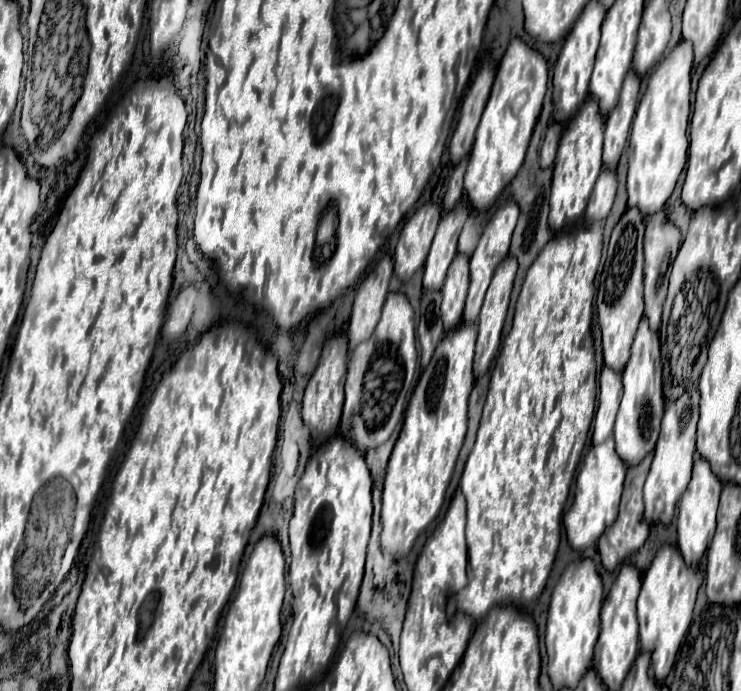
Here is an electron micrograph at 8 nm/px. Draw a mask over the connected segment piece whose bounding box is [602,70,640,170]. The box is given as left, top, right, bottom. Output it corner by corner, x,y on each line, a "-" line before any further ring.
630,70
622,86
620,102
606,120
604,154
602,154
606,170
616,170
618,160
624,152
624,146
626,146
626,140
632,128
632,118
638,106
638,92
640,92
640,78
636,76
634,70

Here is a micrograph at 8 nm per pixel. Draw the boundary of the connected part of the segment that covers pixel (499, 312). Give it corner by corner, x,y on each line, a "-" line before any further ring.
506,258
486,292
486,300
480,312
478,322
478,344
476,344
476,358
474,358
474,376
482,376
488,372
490,362
494,360
500,342
502,342
502,328
510,304
510,294
514,286
514,274
516,274
516,258

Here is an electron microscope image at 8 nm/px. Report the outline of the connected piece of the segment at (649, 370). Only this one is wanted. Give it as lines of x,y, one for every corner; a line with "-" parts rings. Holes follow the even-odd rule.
642,318
640,328
636,332
634,344
632,344
632,356
630,362
626,366
626,370
622,372
622,384
624,384
624,396
622,396
622,404
618,410
618,418
616,418
616,426
614,426
614,440
616,440
616,454
628,464
628,466
636,466
644,460
646,454
650,454
656,446
658,440
658,432
660,432
660,418
664,412
664,398
662,392
654,386
654,380
662,380
662,362
660,362
660,338
656,332
650,330
648,320
-
650,406
650,422
648,422
648,434
644,436
644,426
640,422
640,418
646,414
646,408

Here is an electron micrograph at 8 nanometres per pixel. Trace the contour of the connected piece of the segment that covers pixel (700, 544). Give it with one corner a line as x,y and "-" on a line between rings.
698,460
694,464
690,486
678,504
678,548
688,566
698,566
708,544
712,542
712,534
716,532
716,510
718,510
720,492
722,492
720,478
710,470
708,462

